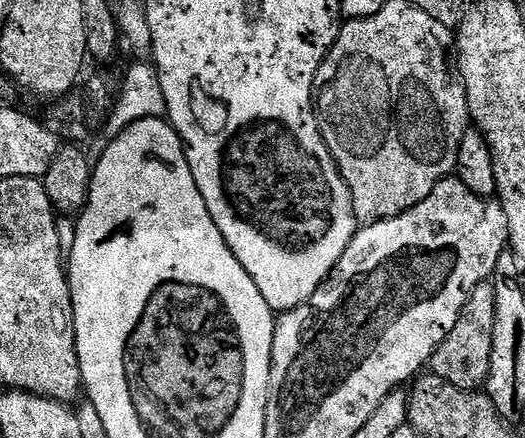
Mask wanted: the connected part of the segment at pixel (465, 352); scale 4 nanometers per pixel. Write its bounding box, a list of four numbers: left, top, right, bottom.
[429,281,496,391]

